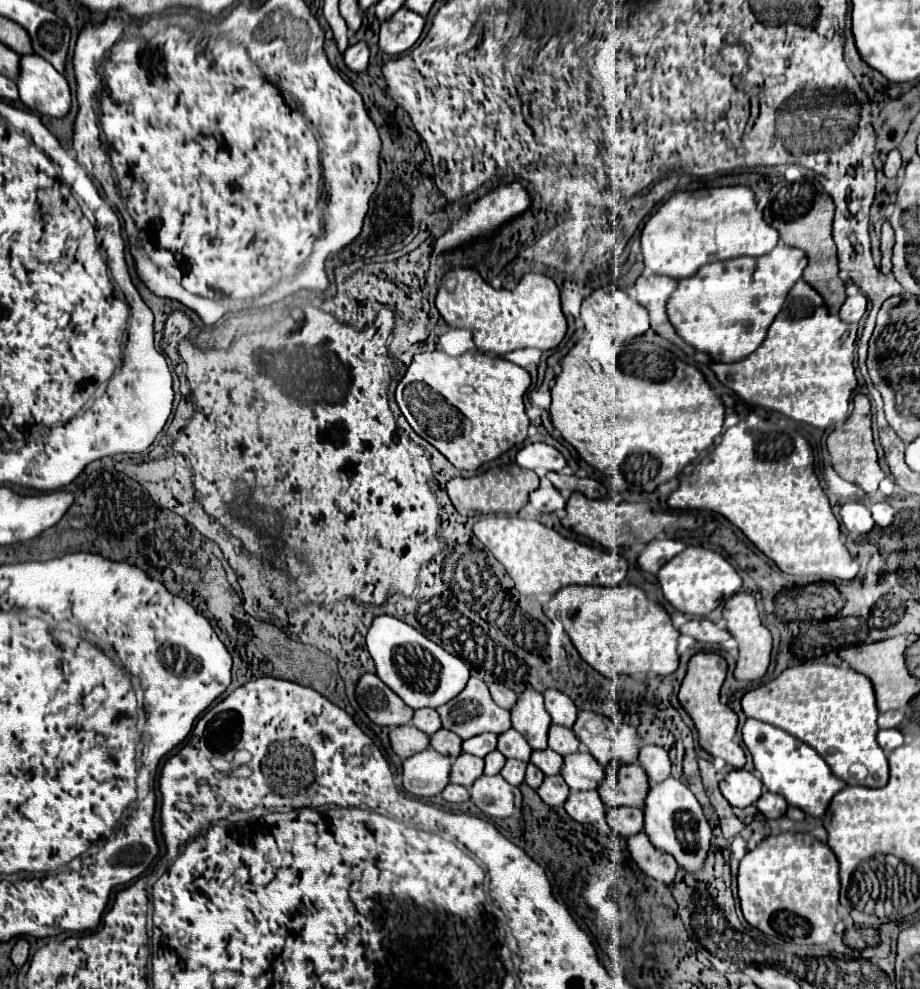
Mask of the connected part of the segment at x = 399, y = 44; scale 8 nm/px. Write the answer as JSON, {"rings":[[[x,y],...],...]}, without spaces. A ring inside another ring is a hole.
{"rings":[[[401,7],[391,19],[381,23],[379,47],[387,55],[401,55],[409,51],[421,37],[425,19],[407,7]]]}

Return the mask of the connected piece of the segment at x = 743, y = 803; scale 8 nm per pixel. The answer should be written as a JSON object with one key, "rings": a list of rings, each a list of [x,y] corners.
{"rings":[[[733,769],[719,783],[719,789],[731,807],[749,807],[759,799],[763,783],[745,769]]]}

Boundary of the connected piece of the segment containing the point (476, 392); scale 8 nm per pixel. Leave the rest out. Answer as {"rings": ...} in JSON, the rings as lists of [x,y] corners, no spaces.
{"rings":[[[477,349],[457,357],[443,351],[415,353],[395,389],[395,401],[419,437],[443,453],[457,469],[475,471],[527,439],[529,417],[523,395],[529,383],[525,369]]]}

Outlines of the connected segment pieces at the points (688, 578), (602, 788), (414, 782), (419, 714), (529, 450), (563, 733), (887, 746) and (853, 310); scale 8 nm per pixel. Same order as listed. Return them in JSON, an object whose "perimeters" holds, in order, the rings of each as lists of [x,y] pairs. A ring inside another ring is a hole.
{"perimeters":[[[[689,545],[675,559],[667,561],[665,567],[657,573],[659,585],[663,589],[663,597],[681,613],[687,615],[709,615],[721,603],[725,603],[731,595],[741,589],[741,577],[731,567],[723,555],[705,549],[702,545]]],[[[627,763],[627,765],[619,767],[615,781],[609,779],[611,765],[605,767],[605,771],[607,771],[607,777],[597,787],[597,793],[599,793],[601,801],[605,803],[605,807],[627,805],[627,807],[643,809],[643,801],[647,797],[647,789],[649,789],[649,779],[647,779],[645,771],[637,763]]],[[[433,749],[419,751],[403,761],[403,789],[417,797],[433,797],[449,783],[451,757],[439,755]]],[[[417,709],[411,723],[413,723],[419,731],[423,731],[423,733],[427,733],[427,735],[433,735],[435,731],[441,729],[441,719],[439,719],[439,715],[437,715],[435,709]]],[[[529,443],[517,453],[517,463],[525,469],[547,469],[547,471],[561,471],[565,469],[565,457],[547,443]]],[[[551,725],[549,727],[549,733],[547,733],[547,743],[549,743],[549,749],[553,749],[555,753],[559,755],[569,755],[569,753],[575,753],[579,751],[579,739],[575,737],[575,733],[567,727],[561,727],[561,725]]],[[[883,729],[877,733],[877,743],[885,753],[891,753],[893,749],[903,745],[903,735],[899,729]]],[[[857,293],[855,297],[847,297],[839,315],[845,323],[859,323],[859,319],[865,315],[865,309],[867,309],[867,297],[863,293]]]]}

